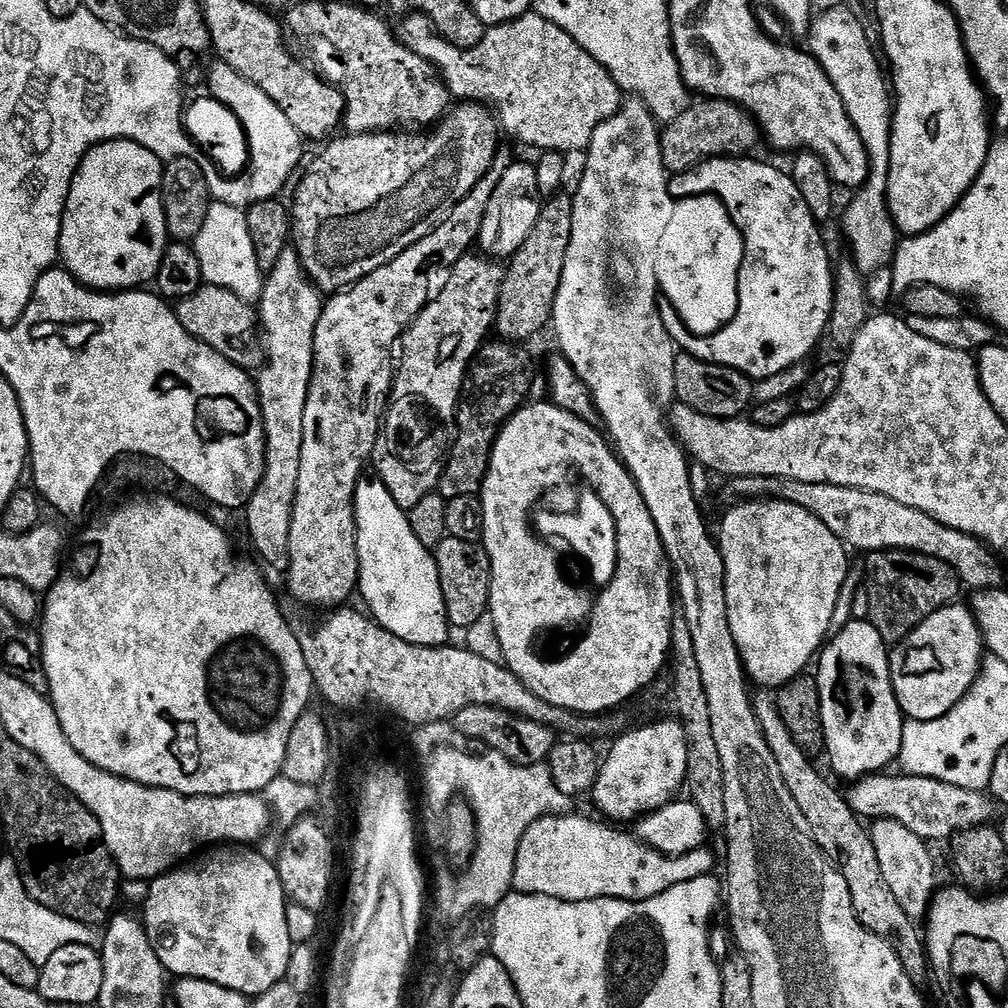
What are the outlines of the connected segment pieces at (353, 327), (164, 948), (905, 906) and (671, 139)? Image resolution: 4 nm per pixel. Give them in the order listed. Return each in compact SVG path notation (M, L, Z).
M504 154L497 155L496 160L492 163L492 168L478 182L477 186L468 196L462 198L453 208L452 213L448 216L448 221L445 224L437 223L429 232L426 238L409 243L407 247L400 251L398 258L394 258L394 262L382 266L378 270L374 270L366 278L362 278L357 284L346 289L337 291L333 300L329 299L324 306L324 313L316 327L316 346L314 348L314 370L312 371L312 381L308 387L308 398L306 400L306 418L303 422L304 434L302 436L302 466L298 470L298 490L294 498L294 514L292 515L292 526L290 528L290 546L288 547L288 562L286 565L286 573L288 572L288 586L293 594L300 600L305 600L308 604L332 604L328 606L340 606L348 600L357 591L359 585L359 550L358 545L358 527L355 516L355 494L356 487L362 481L365 475L364 463L373 459L374 453L382 439L382 425L386 419L388 405L390 403L390 393L394 383L394 360L392 364L392 347L401 343L402 337L405 335L406 329L416 319L417 314L422 311L432 299L437 291L438 285L441 283L442 274L447 273L455 264L458 263L463 256L469 255L472 243L480 236L480 231L484 228L484 215L493 207L496 199L496 188L502 177L502 173L508 168L510 160L504 157Z
M216 846L203 854L197 855L195 858L189 859L187 862L181 863L179 866L165 872L164 875L157 876L155 880L147 885L148 897L144 900L142 922L152 940L152 945L156 947L156 953L161 962L171 975L173 972L173 977L209 980L232 990L243 992L250 998L256 998L261 993L269 991L272 986L287 977L294 947L290 938L290 929L287 925L289 901L286 899L277 865L273 861L268 861L262 853L255 852L256 850L252 846Z
M877 819L871 825L870 835L879 865L882 866L883 878L890 886L894 898L909 917L925 919L939 885L929 843L910 832L902 822L890 819Z
M708 98L700 104L689 105L667 128L663 133L664 158L669 171L674 174L688 172L713 158L749 155L750 150L762 140L761 127L750 112L730 100L719 98Z

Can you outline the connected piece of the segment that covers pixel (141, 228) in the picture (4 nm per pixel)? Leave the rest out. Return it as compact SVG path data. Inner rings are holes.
M105 140L103 144L95 144L84 156L76 177L72 180L72 189L68 191L68 201L64 207L64 221L60 231L59 259L63 267L67 268L82 284L97 290L136 290L141 286L148 286L152 279L161 275L164 267L164 256L170 245L168 231L168 216L165 212L166 203L166 164L159 156L155 156L150 149L133 140Z

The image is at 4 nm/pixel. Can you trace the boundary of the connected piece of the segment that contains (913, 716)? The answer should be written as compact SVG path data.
M949 603L937 612L930 612L912 633L891 649L890 667L892 685L900 702L900 708L908 720L933 720L942 718L966 695L980 674L980 665L986 656L986 643L971 607Z

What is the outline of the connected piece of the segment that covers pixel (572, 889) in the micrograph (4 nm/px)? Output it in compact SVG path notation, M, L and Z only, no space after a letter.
M542 815L526 830L518 846L516 865L512 871L512 888L517 892L534 892L538 896L553 896L559 900L649 900L670 890L670 886L709 875L716 864L715 858L707 852L707 847L694 849L681 856L668 856L635 835L627 836L616 829L619 827L603 823L587 820L584 816Z

